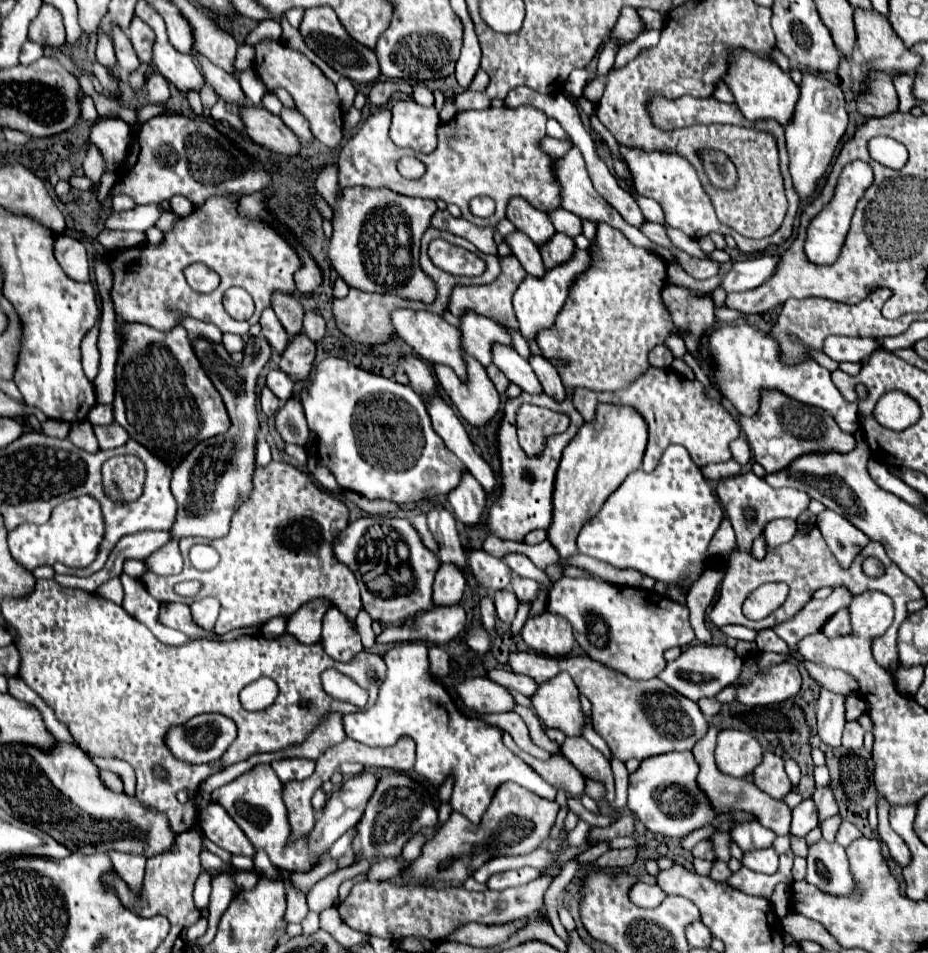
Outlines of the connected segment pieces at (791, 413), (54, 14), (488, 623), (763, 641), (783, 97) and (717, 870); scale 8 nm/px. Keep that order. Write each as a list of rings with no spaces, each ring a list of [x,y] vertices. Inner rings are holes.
[[[763,393],[759,413],[755,417],[741,417],[741,427],[747,435],[755,461],[767,473],[777,473],[807,453],[848,453],[856,447],[854,435],[841,431],[827,411],[791,401],[789,397],[783,397],[783,393]]]
[[[43,5],[37,19],[29,25],[29,39],[41,45],[63,47],[65,43],[65,27],[63,17],[53,5]]]
[[[485,595],[479,603],[479,611],[481,611],[481,627],[485,631],[491,631],[495,627],[495,607],[489,595]]]
[[[763,629],[757,633],[757,639],[755,639],[759,651],[775,651],[775,653],[789,653],[787,645],[783,639],[779,639],[775,635],[773,629]]]
[[[731,53],[731,57],[733,57],[731,73],[727,73],[725,83],[735,95],[739,111],[753,123],[773,119],[781,127],[787,127],[789,121],[793,119],[795,105],[799,101],[799,87],[793,83],[793,79],[787,73],[783,73],[777,67],[777,63],[761,61],[761,57],[755,57],[753,53]]]
[[[715,861],[709,875],[711,875],[711,879],[715,879],[715,881],[727,881],[733,873],[731,873],[731,869],[727,867],[725,861]]]

